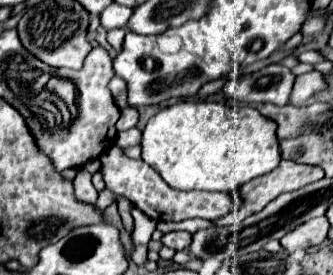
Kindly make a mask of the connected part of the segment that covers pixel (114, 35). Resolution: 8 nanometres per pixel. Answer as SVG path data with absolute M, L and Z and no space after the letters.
M117 28L107 32L107 40L109 44L119 52L122 49L122 44L126 30L124 28Z

